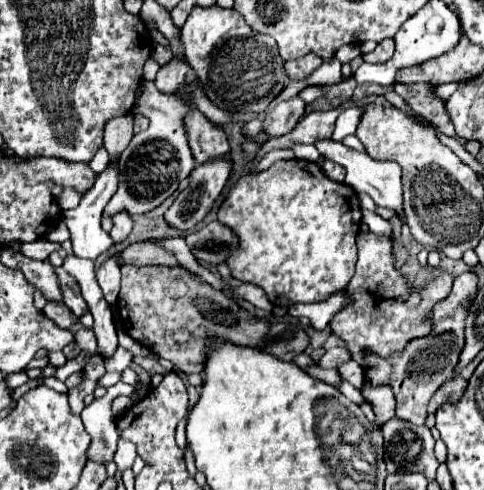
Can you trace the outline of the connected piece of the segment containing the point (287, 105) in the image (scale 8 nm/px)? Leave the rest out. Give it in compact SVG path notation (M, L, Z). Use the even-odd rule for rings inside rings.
M299 96L279 102L265 118L263 118L263 134L271 138L279 138L283 134L289 134L301 116L305 114L305 104Z

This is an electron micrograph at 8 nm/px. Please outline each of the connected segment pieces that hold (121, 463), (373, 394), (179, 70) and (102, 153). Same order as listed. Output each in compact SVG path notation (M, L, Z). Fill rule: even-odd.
M119 438L117 442L117 450L115 450L115 464L119 468L119 472L123 472L127 466L133 466L133 460L135 460L137 452L135 452L135 446L133 442L125 440L125 438Z
M363 382L361 394L373 406L377 428L381 428L387 420L391 420L395 416L393 414L395 398L393 398L393 390L389 390L389 386L373 386L371 382Z
M173 58L167 66L163 66L157 72L157 78L155 78L157 90L161 90L163 94L175 94L177 90L181 90L187 72L189 72L189 64L185 60Z
M104 147L99 148L91 162L89 163L90 168L96 175L101 173L109 164L109 155Z

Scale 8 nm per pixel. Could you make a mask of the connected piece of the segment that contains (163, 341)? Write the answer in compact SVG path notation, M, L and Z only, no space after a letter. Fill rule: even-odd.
M123 264L121 272L123 282L117 300L117 316L125 334L157 352L159 358L179 366L185 374L201 374L205 370L209 340L223 340L235 346L259 346L267 338L267 322L251 316L237 302L213 290L185 268Z

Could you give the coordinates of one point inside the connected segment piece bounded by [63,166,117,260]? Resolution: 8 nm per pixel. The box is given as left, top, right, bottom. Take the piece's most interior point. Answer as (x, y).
(89, 241)

